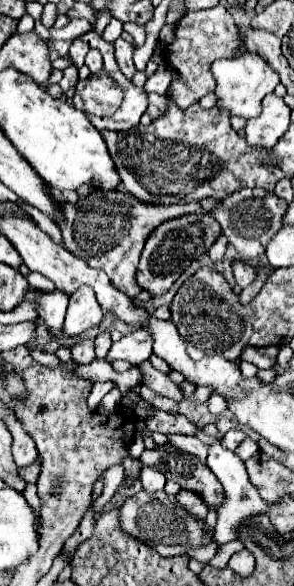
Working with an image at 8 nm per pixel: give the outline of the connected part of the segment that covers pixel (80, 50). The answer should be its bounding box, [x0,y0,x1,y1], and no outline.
[70,39,90,67]

